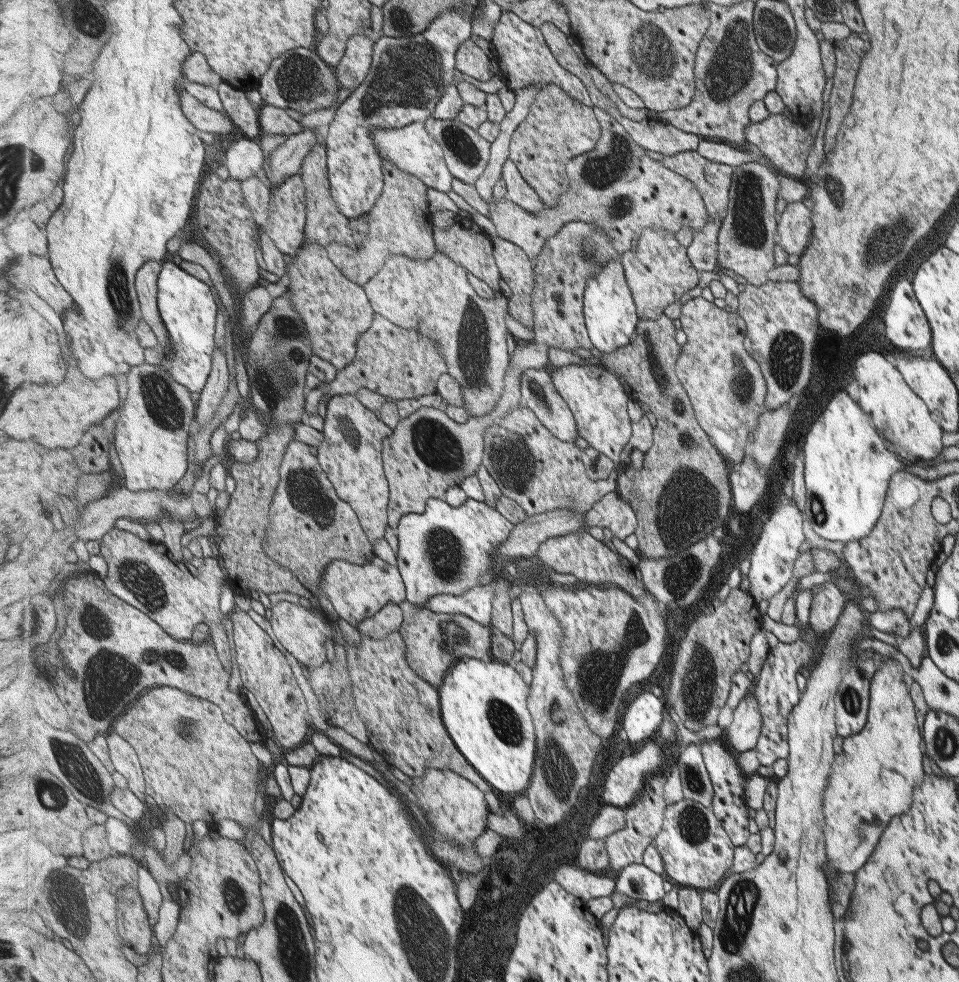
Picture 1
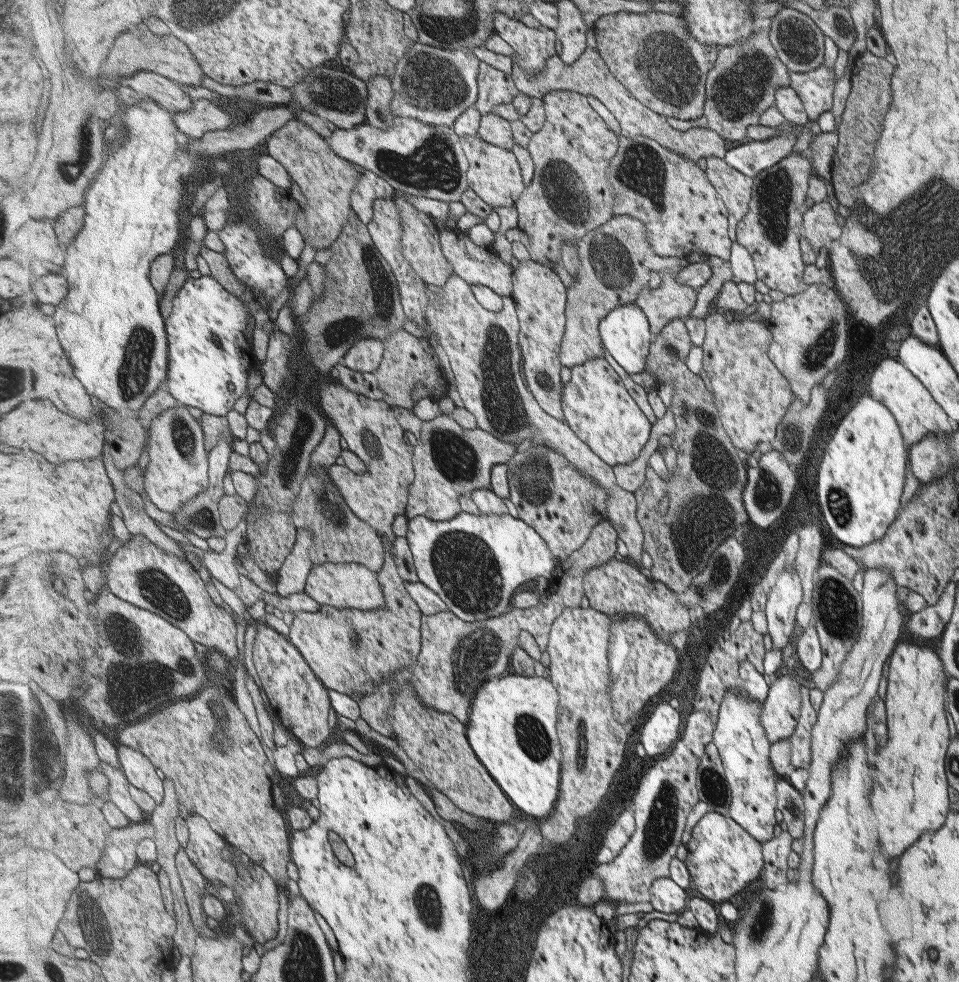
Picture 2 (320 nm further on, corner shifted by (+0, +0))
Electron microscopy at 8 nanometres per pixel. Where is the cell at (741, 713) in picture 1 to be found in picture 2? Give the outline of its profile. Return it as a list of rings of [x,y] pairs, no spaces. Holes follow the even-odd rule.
[[[788,674],[768,680],[759,720],[770,744],[794,733],[801,706],[800,686],[801,682]]]

